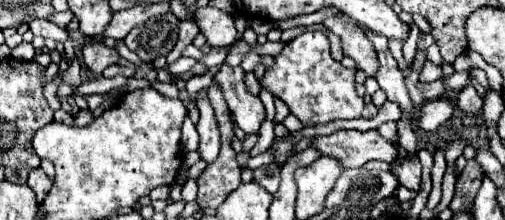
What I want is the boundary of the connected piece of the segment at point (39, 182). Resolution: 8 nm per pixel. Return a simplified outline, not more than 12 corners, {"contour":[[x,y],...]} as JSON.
{"contour":[[42,168],[32,170],[28,186],[34,190],[36,202],[44,202],[52,188]]}

